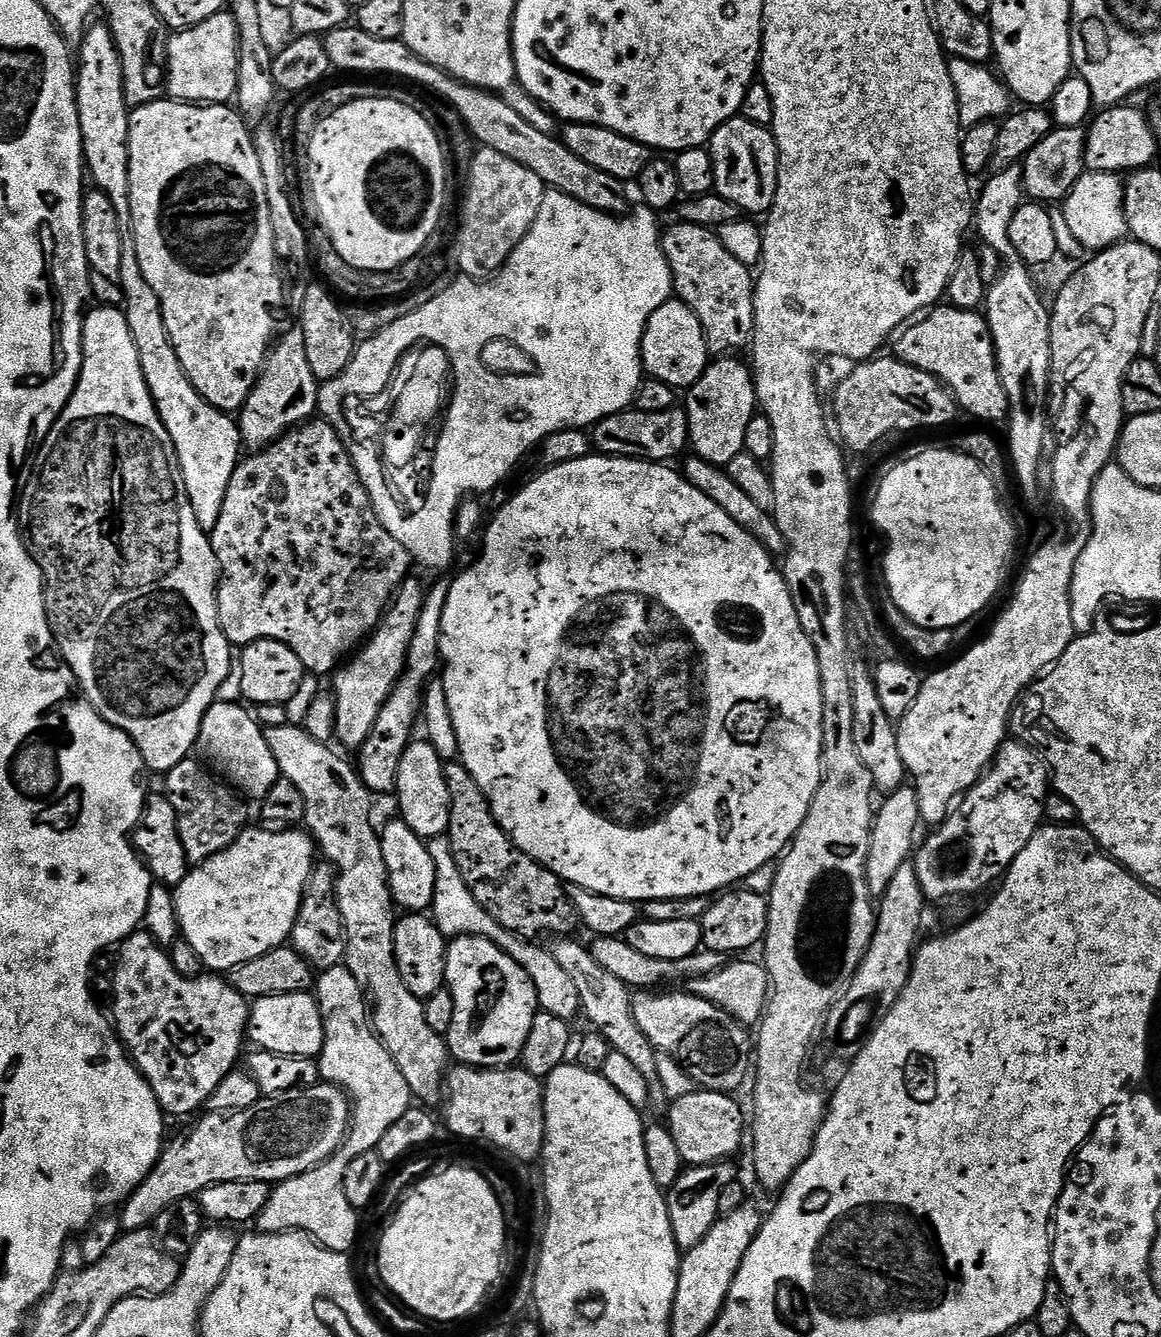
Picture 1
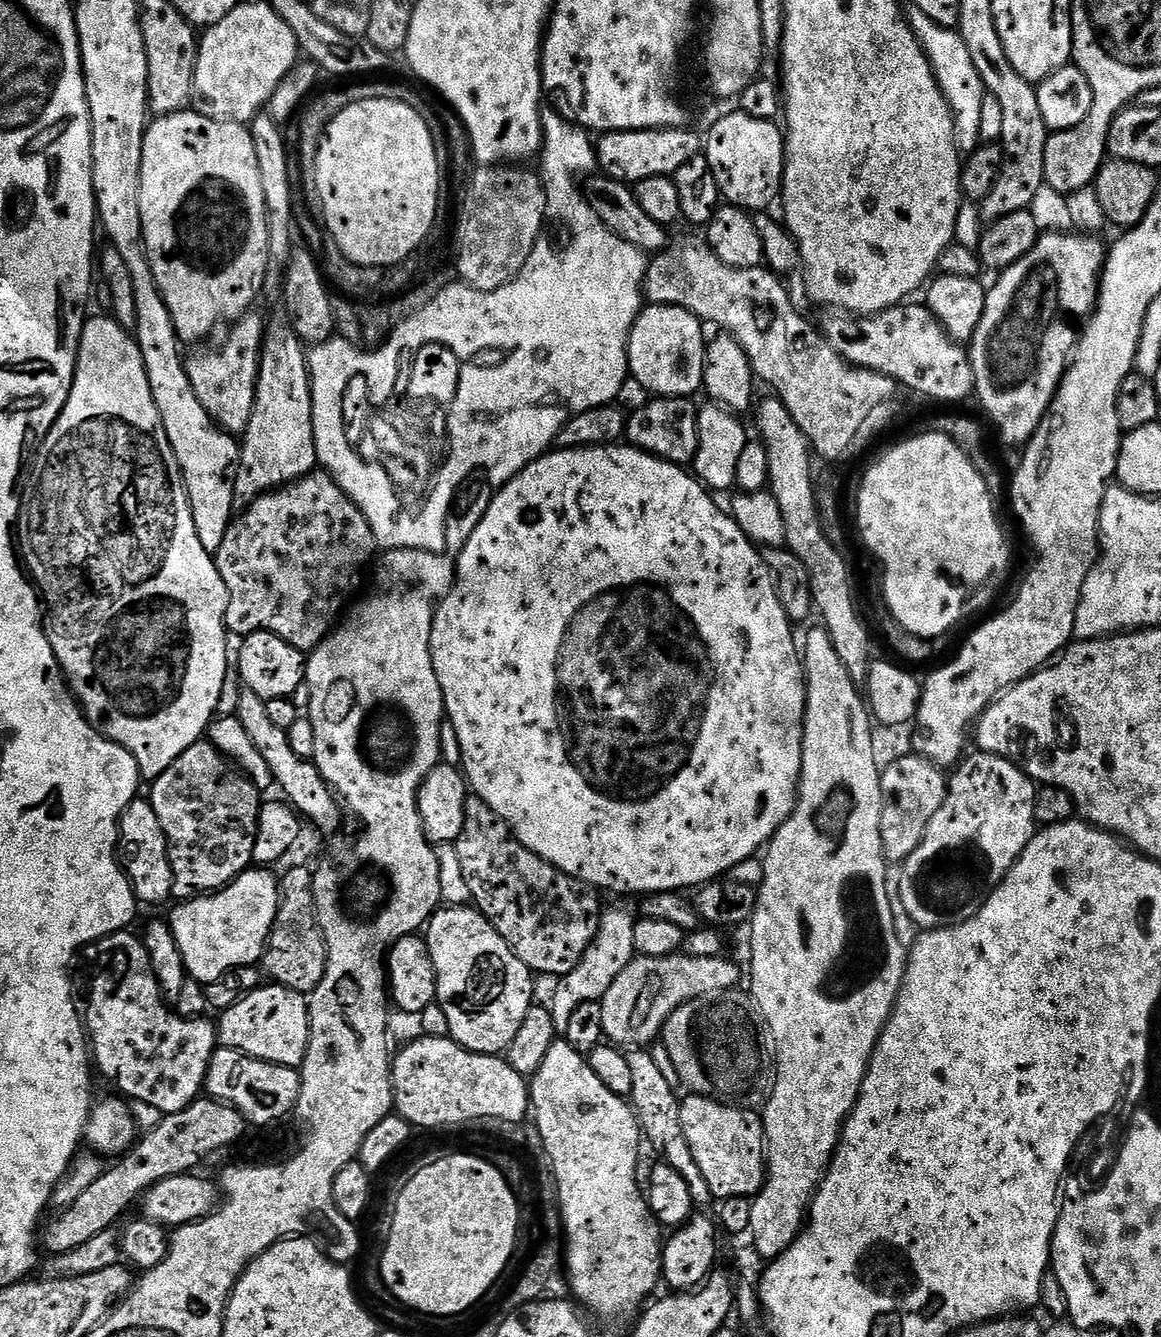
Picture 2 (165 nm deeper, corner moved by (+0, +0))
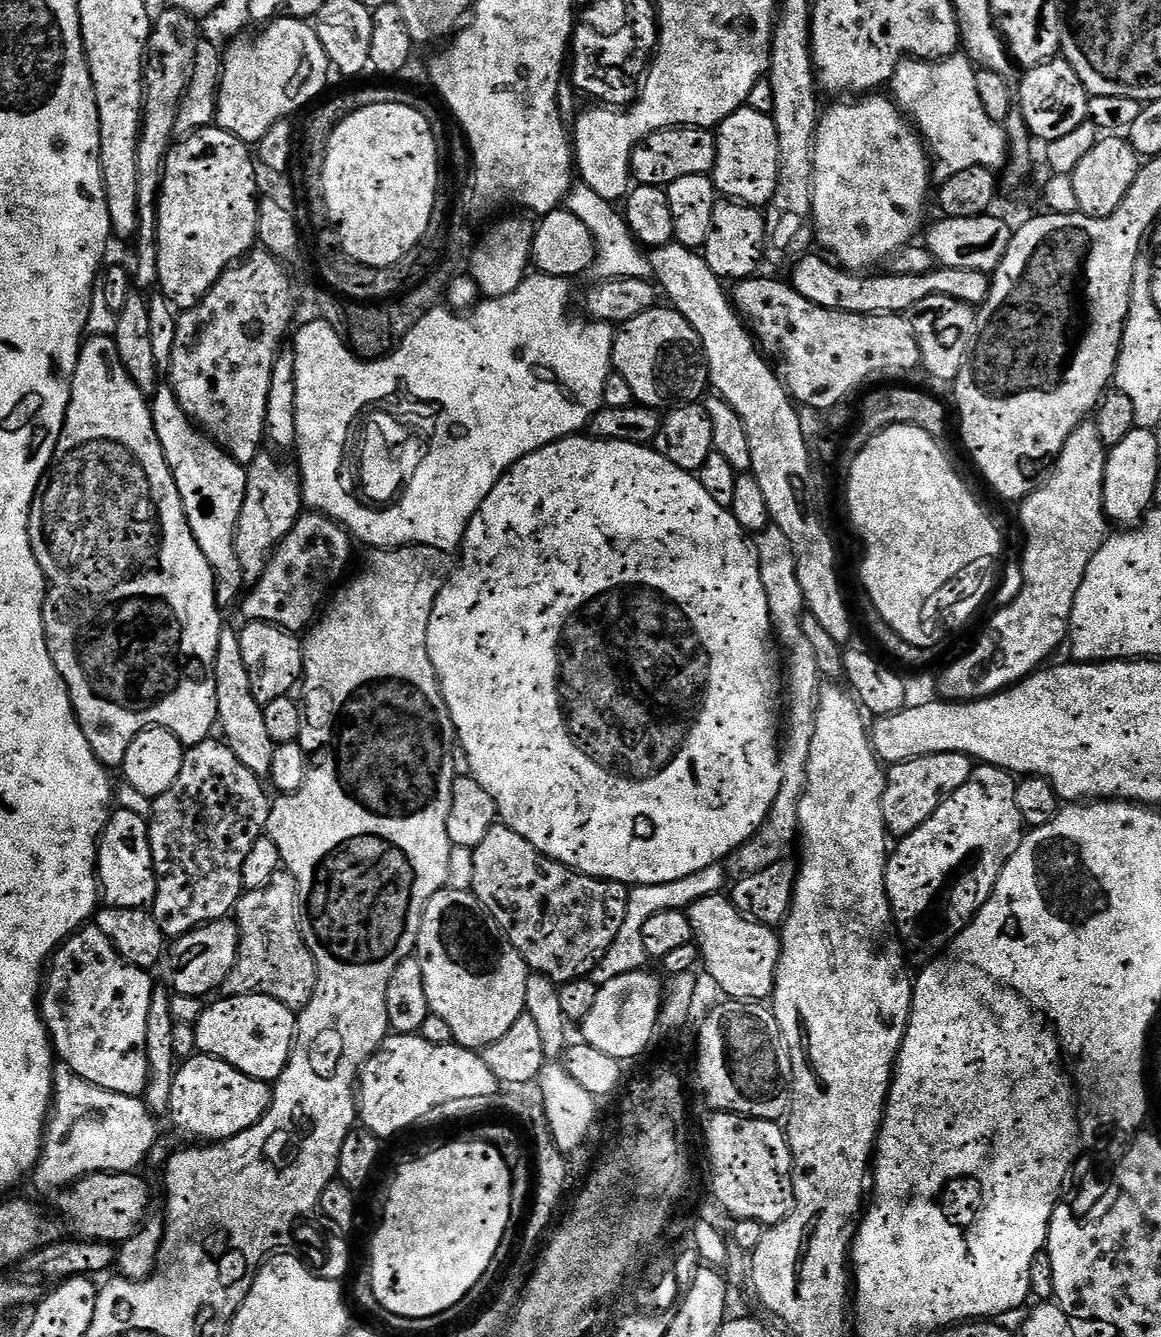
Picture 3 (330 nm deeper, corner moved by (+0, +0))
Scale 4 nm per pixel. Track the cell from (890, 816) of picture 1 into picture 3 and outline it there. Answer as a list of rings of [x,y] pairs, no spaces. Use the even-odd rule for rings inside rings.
[[[943,752],[937,756],[918,756],[904,764],[894,764],[887,769],[882,798],[882,818],[893,837],[908,836],[922,822],[926,822],[938,810],[938,806],[954,790],[958,790],[970,778],[974,767],[971,756],[957,752]]]

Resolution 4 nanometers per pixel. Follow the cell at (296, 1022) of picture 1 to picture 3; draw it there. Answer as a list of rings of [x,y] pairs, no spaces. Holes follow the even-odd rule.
[[[263,994],[236,996],[233,1000],[209,1003],[196,1019],[196,1047],[205,1056],[225,1060],[254,1080],[275,1082],[286,1070],[298,1035],[297,1013],[282,1002]]]

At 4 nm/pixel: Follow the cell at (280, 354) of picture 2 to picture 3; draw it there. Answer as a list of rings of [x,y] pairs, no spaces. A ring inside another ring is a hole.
[[[262,450],[254,462],[247,465],[246,492],[243,494],[242,510],[239,511],[238,526],[235,532],[235,553],[243,576],[247,583],[253,584],[260,580],[265,572],[268,559],[280,544],[292,532],[297,518],[303,513],[303,487],[299,473],[285,470]]]

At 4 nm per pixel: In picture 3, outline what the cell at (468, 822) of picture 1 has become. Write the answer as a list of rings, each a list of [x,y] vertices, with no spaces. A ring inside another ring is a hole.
[[[497,822],[488,831],[486,838],[482,840],[480,845],[472,849],[472,857],[474,858],[474,882],[470,891],[480,899],[482,906],[486,906],[489,914],[499,922],[501,930],[508,936],[508,941],[515,946],[518,954],[522,957],[524,963],[528,965],[529,969],[537,976],[550,978],[557,986],[569,984],[571,980],[582,980],[591,977],[592,971],[600,966],[610,948],[614,946],[614,938],[618,938],[618,930],[622,930],[622,922],[626,922],[629,885],[598,880],[595,876],[584,876],[581,872],[575,872],[575,870],[560,864],[557,860],[542,856],[538,849],[530,846],[530,842],[526,842],[526,838],[522,838],[522,834],[510,830],[502,822]]]

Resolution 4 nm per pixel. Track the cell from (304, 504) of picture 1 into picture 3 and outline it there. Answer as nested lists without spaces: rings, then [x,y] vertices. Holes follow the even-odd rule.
[[[305,511],[297,518],[292,532],[276,545],[260,580],[253,583],[243,597],[243,619],[275,624],[293,634],[303,633],[321,615],[326,601],[345,579],[344,571],[352,560],[352,544],[353,537],[335,520],[318,512]]]

